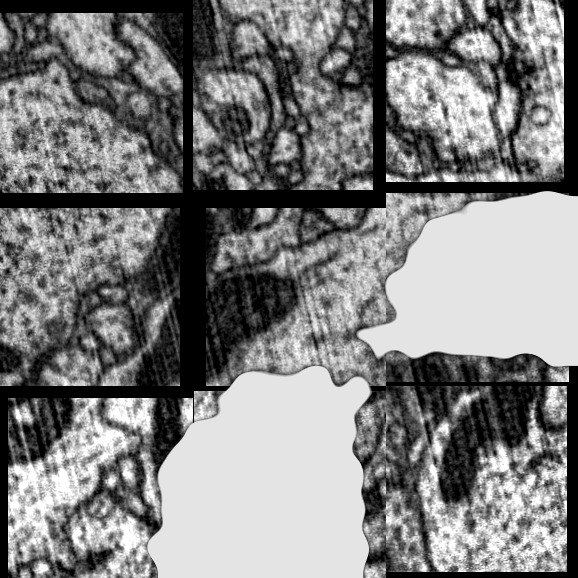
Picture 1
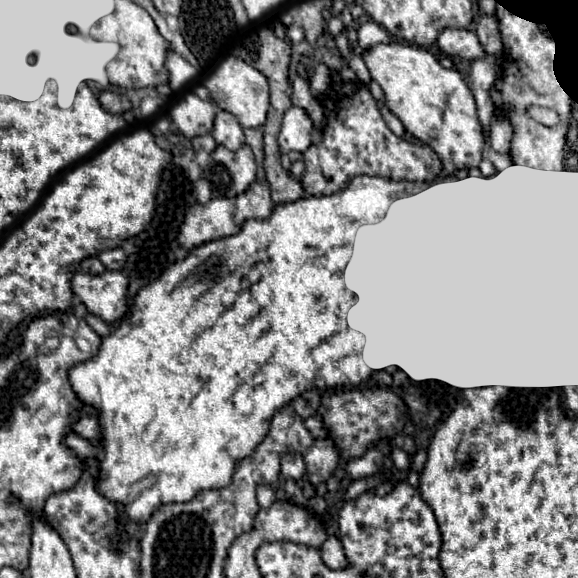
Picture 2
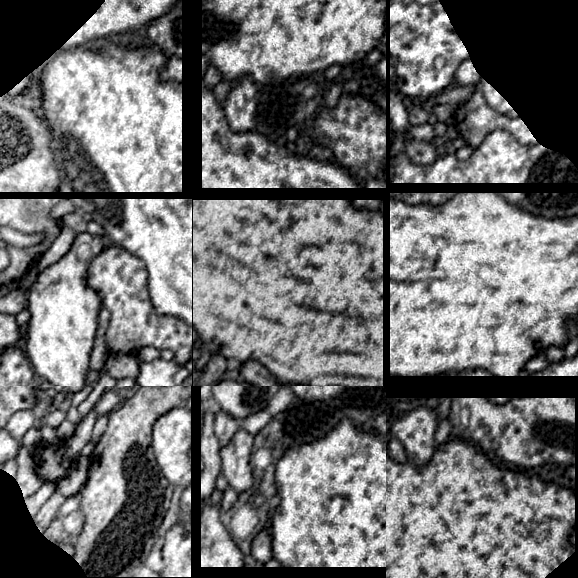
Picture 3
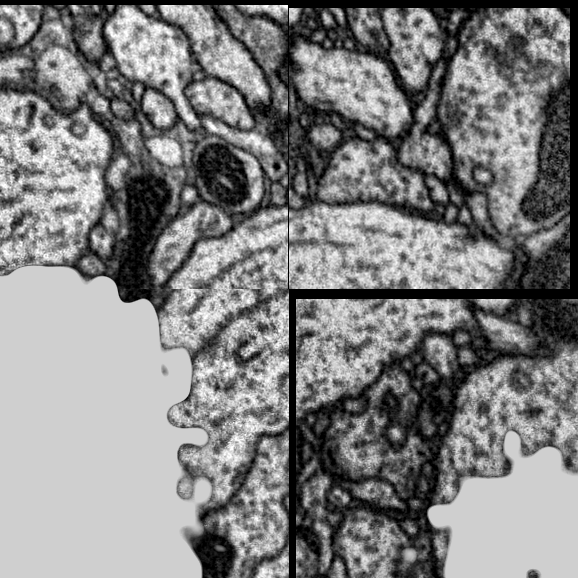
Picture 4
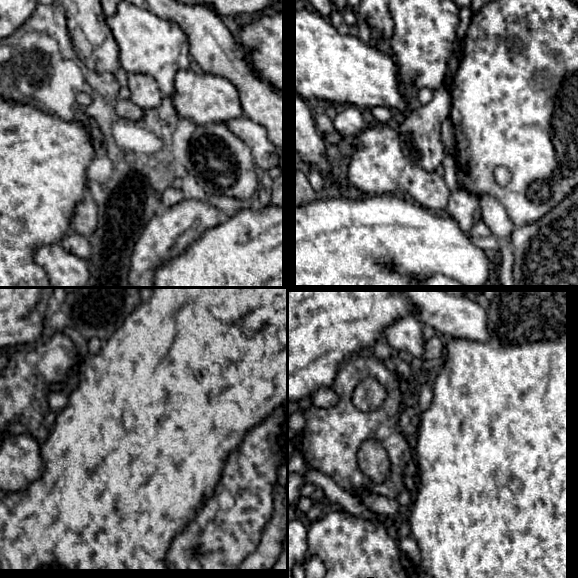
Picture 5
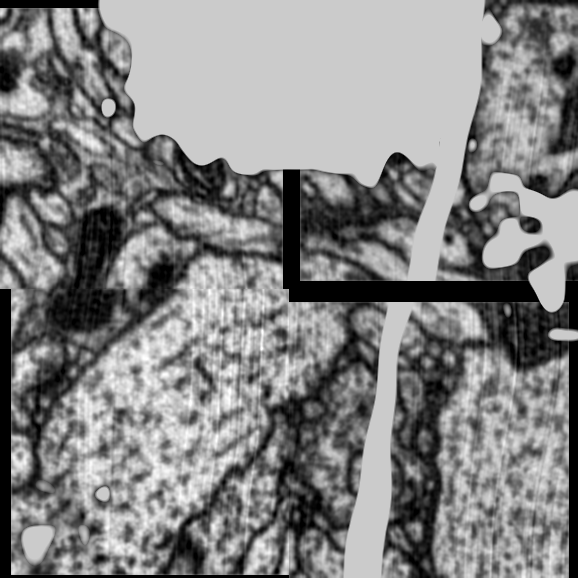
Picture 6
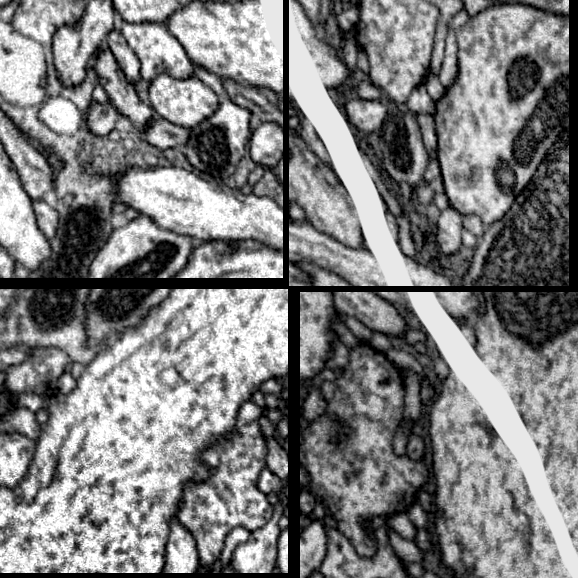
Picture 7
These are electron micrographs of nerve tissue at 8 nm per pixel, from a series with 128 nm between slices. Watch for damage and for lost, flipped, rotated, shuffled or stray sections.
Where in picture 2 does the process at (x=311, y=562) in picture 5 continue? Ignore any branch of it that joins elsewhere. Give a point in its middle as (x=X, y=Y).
(x=332, y=550)

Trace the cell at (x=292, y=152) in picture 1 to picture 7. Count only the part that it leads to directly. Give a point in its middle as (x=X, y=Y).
(x=368, y=115)

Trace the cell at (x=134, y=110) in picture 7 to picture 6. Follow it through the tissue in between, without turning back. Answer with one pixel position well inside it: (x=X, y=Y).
(x=85, y=65)

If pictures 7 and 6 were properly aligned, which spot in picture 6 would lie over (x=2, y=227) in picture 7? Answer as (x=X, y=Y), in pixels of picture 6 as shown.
(x=3, y=238)

